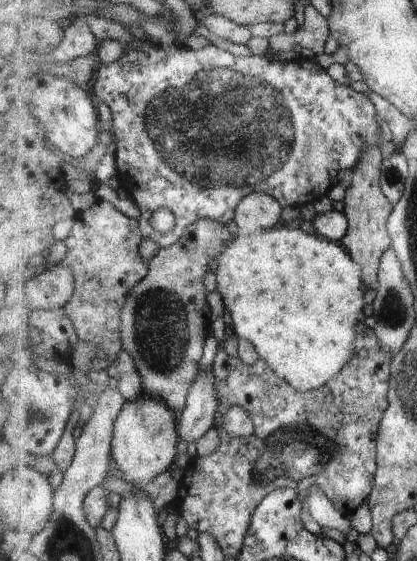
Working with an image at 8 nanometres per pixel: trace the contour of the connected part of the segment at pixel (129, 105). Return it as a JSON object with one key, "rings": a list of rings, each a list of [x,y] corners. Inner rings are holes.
{"rings":[[[146,39],[130,44],[124,57],[118,61],[112,63],[98,62],[93,80],[95,82],[94,94],[97,101],[106,103],[114,117],[118,179],[140,207],[142,216],[139,221],[143,234],[145,237],[156,241],[162,248],[172,247],[175,243],[184,239],[186,230],[203,217],[215,219],[215,221],[226,225],[231,221],[235,221],[237,209],[241,205],[242,199],[252,193],[269,193],[278,199],[285,208],[314,204],[330,193],[330,189],[337,182],[338,175],[344,169],[354,171],[355,167],[360,165],[366,153],[368,153],[369,147],[374,144],[382,144],[385,137],[381,128],[378,109],[370,101],[367,94],[334,81],[326,68],[320,66],[314,59],[309,60],[304,57],[290,62],[280,62],[256,54],[252,54],[250,57],[238,57],[214,44],[210,44],[207,48],[201,50],[195,50],[188,45],[178,43],[163,47]],[[160,208],[170,208],[177,215],[177,226],[171,232],[162,233],[153,226],[153,215]]]}

